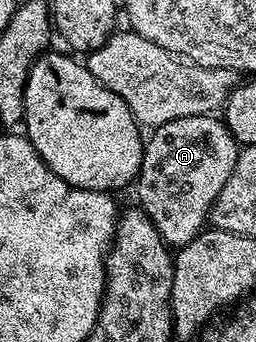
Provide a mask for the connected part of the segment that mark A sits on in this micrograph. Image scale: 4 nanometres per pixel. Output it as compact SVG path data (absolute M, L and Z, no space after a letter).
M190 115L182 119L170 119L170 123L162 123L155 126L151 130L152 138L149 136L144 143L144 154L142 155L142 167L140 168L140 175L134 182L134 190L140 196L138 201L139 208L144 210L144 214L148 216L154 223L154 227L158 231L158 235L164 240L165 245L169 247L179 247L190 243L190 239L194 239L205 228L206 222L204 220L208 217L208 212L213 212L216 200L220 197L222 187L226 187L226 183L230 179L230 175L234 171L238 160L238 142L232 137L232 133L228 130L228 126L224 124L223 120L216 115Z

